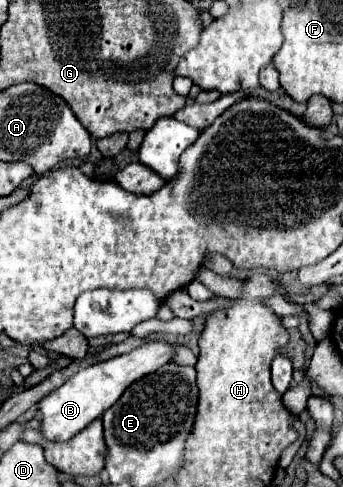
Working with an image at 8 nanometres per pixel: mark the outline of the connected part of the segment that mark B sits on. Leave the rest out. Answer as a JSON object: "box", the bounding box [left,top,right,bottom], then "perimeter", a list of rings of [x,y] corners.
{"box":[39,338,177,440],"perimeter":[[[161,338],[147,340],[133,352],[121,354],[117,358],[97,362],[81,372],[77,372],[73,378],[69,378],[63,386],[53,390],[49,396],[45,396],[39,402],[41,412],[41,432],[49,440],[69,440],[77,432],[81,432],[89,422],[99,418],[107,408],[115,404],[115,400],[125,392],[127,386],[131,386],[135,380],[159,370],[167,362],[173,360],[177,346],[171,342],[165,342]]]}

